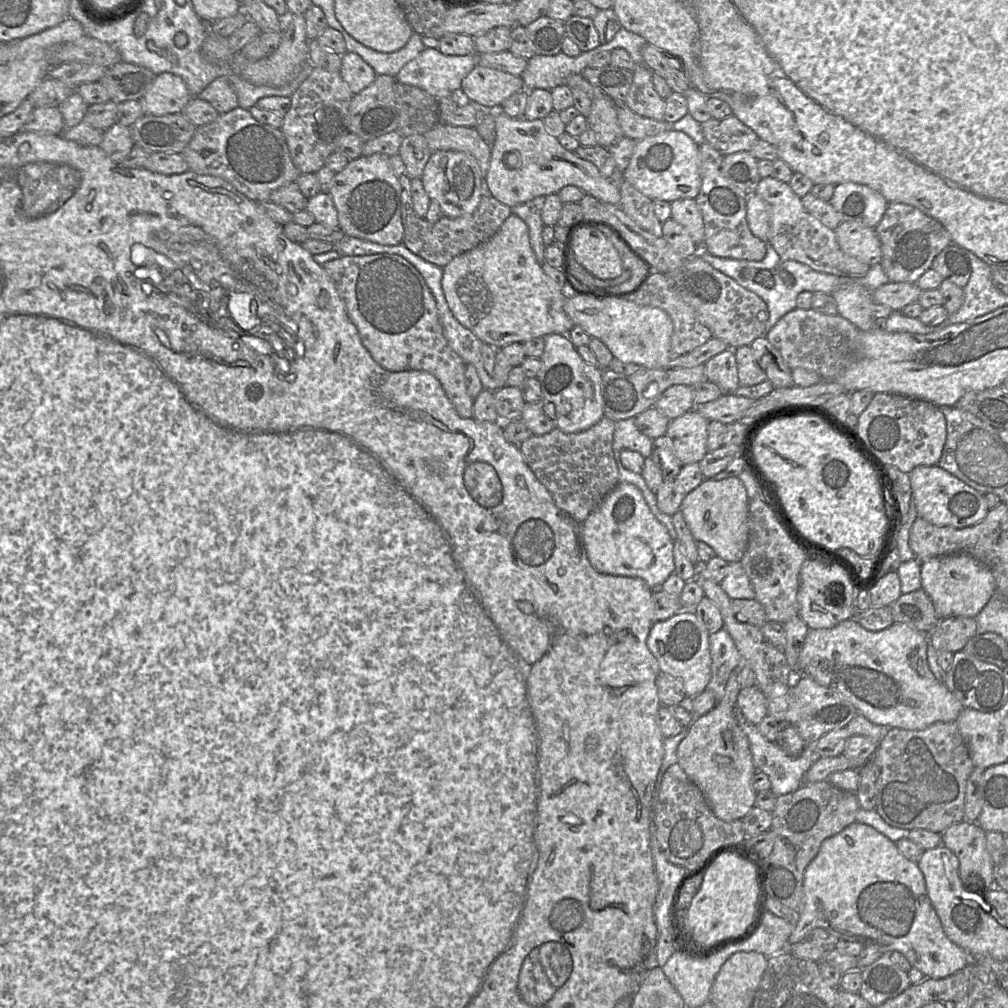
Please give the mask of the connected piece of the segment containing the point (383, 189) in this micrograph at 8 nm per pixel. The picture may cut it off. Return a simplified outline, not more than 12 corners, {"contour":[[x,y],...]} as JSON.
{"contour":[[385,154],[334,177],[339,229],[403,240],[401,186]]}

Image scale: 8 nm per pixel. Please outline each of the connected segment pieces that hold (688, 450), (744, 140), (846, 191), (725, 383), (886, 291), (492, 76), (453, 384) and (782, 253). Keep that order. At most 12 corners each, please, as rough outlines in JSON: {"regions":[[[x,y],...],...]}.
{"regions":[[[695,409],[670,421],[671,439],[682,465],[708,452],[708,422]],[[733,114],[701,123],[723,156],[749,151],[757,134]],[[836,185],[829,203],[841,221],[875,228],[889,205],[869,186]],[[734,349],[704,364],[722,394],[740,387]],[[888,282],[872,292],[874,303],[901,312],[918,302],[916,283]],[[477,65],[460,96],[496,111],[526,90],[521,76]],[[399,255],[322,265],[383,368],[426,371],[473,417],[466,363]],[[762,178],[768,243],[783,260],[861,278],[840,248],[788,183]]]}

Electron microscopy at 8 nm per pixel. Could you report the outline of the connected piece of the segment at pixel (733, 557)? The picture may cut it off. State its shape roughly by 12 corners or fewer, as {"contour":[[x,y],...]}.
{"contour":[[738,477],[704,479],[680,511],[696,541],[728,563],[749,542]]}

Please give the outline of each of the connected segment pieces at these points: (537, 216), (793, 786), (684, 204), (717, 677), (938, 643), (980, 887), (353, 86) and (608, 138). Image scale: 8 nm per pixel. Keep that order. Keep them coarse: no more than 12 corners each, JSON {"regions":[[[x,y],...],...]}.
{"regions":[[[545,197],[511,208],[528,226],[531,247],[540,265],[546,262],[542,232]],[[738,708],[755,768],[773,794],[796,791],[816,759],[813,745],[791,757]],[[695,199],[671,202],[671,217],[702,250],[704,222]],[[726,628],[711,633],[707,689],[717,704],[744,659]],[[973,617],[941,619],[928,634],[937,651],[956,653],[977,634]],[[961,821],[942,834],[972,893],[989,891],[994,864],[986,832]],[[342,55],[339,73],[354,95],[377,77],[361,56]],[[607,95],[592,99],[586,119],[599,146],[623,137],[616,103]]]}

